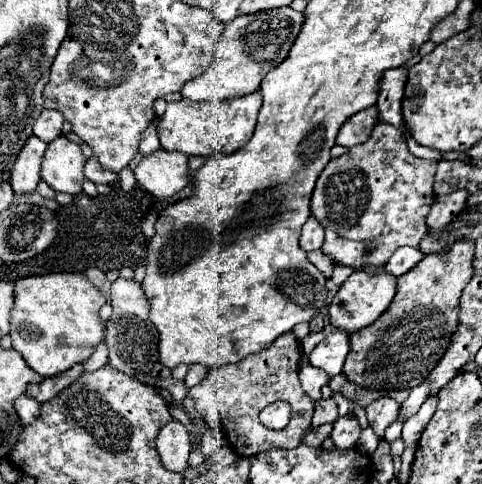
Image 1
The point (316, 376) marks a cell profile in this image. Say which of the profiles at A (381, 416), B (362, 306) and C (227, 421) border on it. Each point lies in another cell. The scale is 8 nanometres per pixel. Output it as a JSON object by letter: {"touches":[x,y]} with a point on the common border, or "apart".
{"A":"apart","B":"apart","C":{"touches":[301,384]}}

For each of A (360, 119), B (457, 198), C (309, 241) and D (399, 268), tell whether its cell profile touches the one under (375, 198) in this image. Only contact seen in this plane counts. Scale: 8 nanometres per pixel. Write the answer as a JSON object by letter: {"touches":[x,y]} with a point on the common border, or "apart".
{"A":{"touches":[367,138]},"B":{"touches":[428,213]},"C":{"touches":[322,226]},"D":{"touches":[399,248]}}

